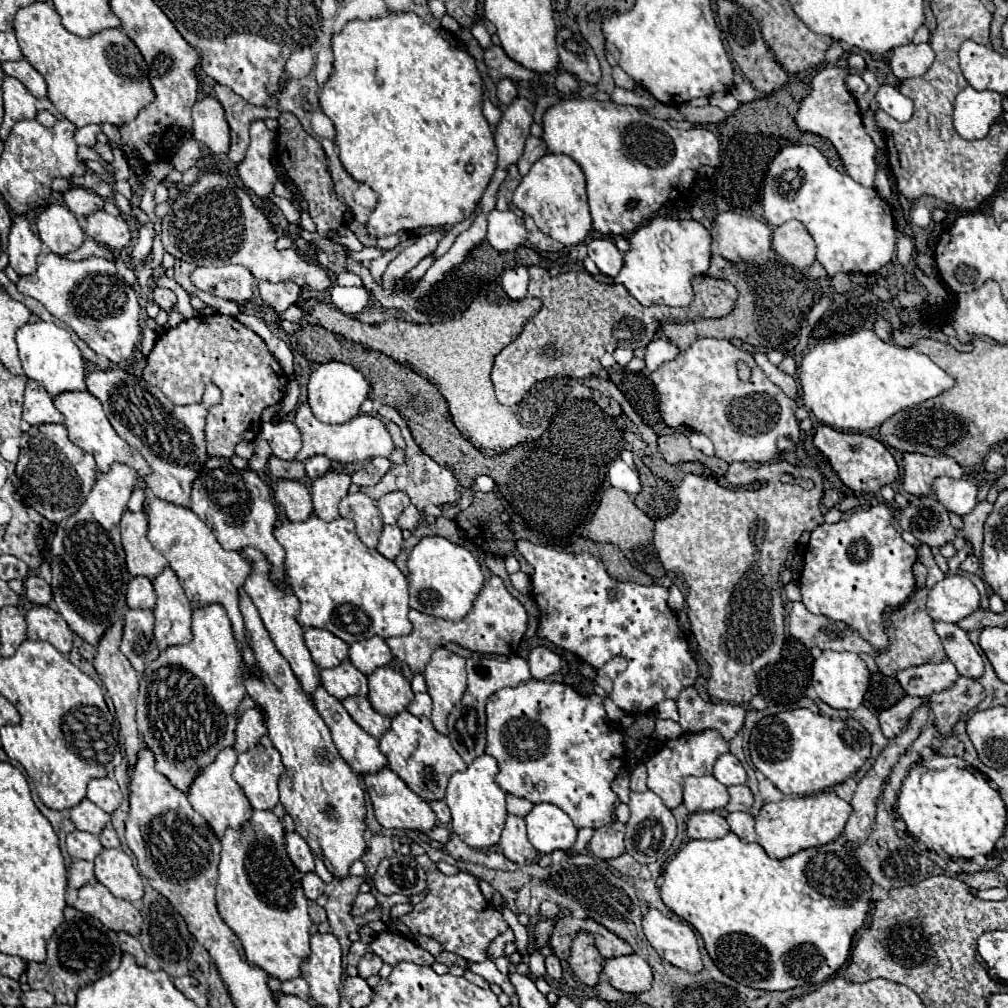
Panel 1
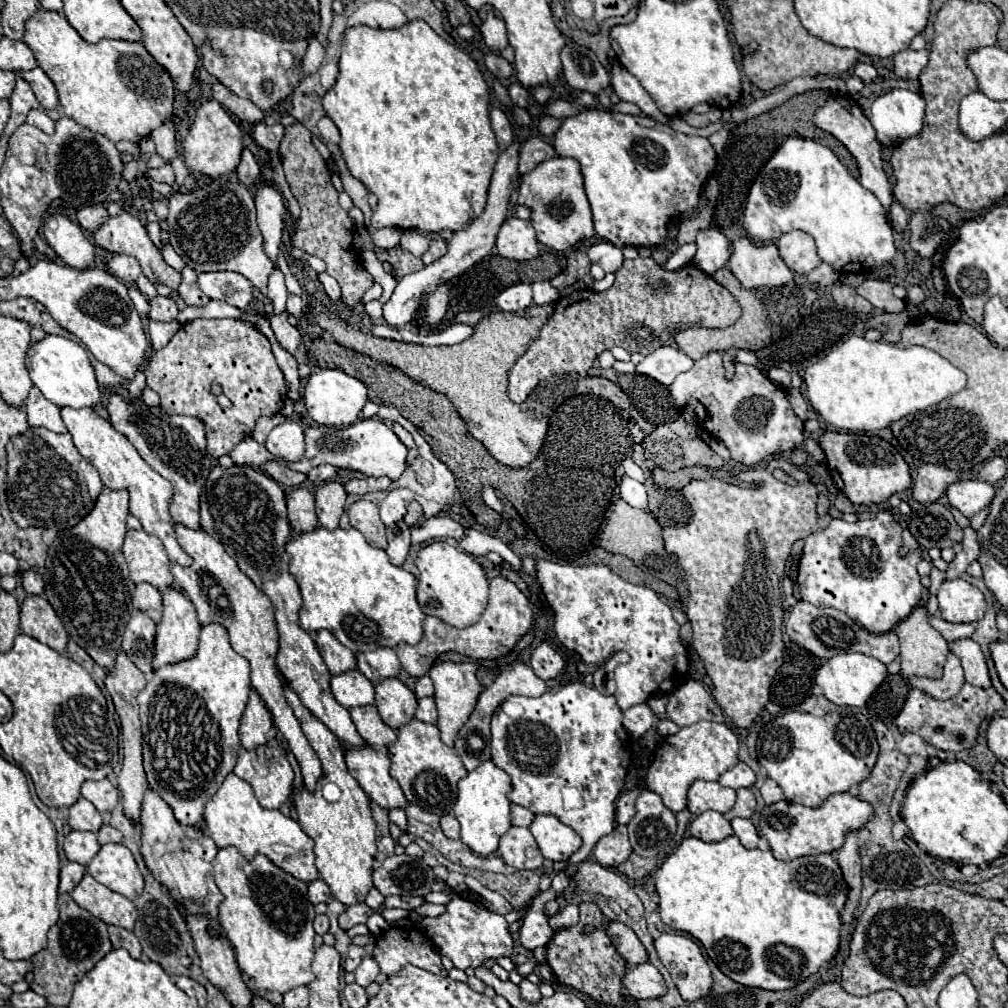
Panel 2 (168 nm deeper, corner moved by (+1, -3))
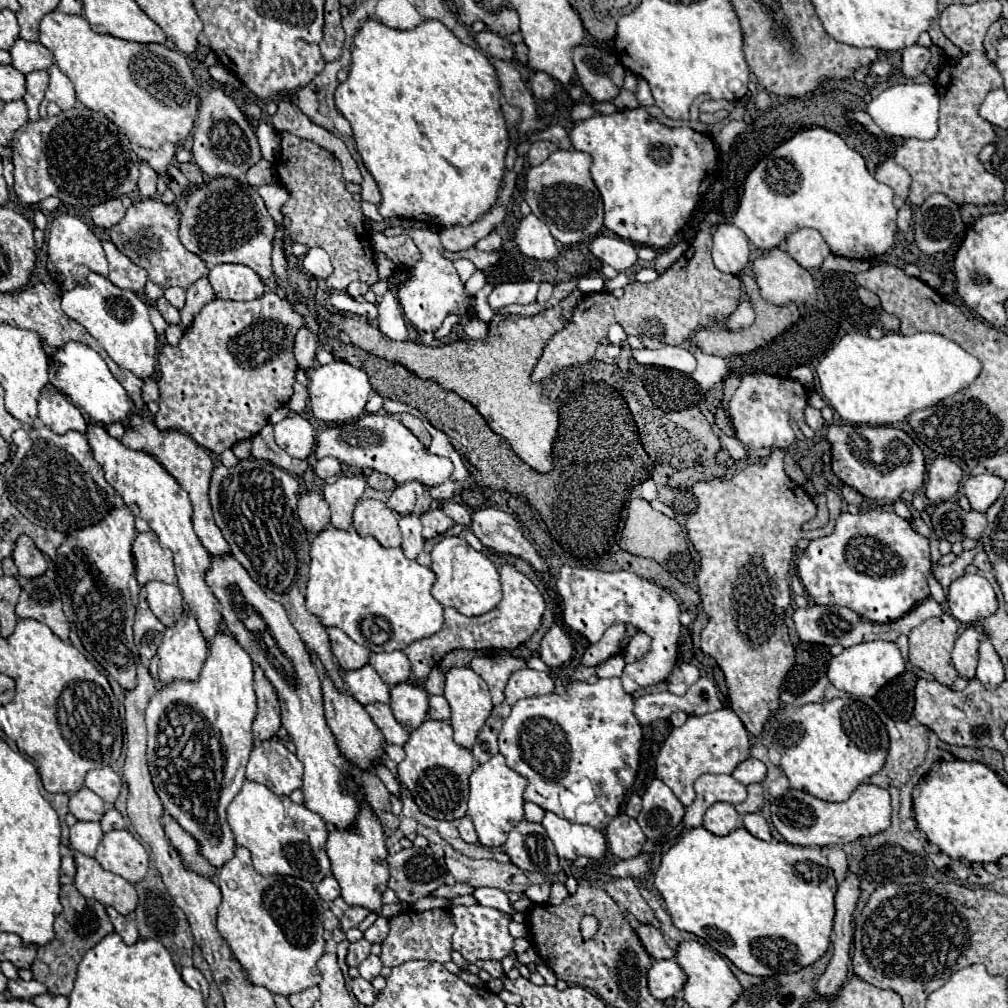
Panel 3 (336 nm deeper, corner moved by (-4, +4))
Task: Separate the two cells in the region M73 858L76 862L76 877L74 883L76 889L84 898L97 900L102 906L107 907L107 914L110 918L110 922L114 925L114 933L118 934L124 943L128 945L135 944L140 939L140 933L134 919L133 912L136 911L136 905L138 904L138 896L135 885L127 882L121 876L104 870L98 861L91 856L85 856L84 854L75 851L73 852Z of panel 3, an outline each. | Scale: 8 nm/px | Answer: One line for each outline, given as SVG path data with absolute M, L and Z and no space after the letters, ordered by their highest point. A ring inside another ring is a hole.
M75 851L76 889L84 898L97 900L102 906L113 907L122 916L133 915L138 904L135 885L121 876L104 870L91 856Z
M107 907L107 914L110 922L114 925L114 933L118 934L124 940L124 943L132 945L140 939L134 915L122 916L113 907Z

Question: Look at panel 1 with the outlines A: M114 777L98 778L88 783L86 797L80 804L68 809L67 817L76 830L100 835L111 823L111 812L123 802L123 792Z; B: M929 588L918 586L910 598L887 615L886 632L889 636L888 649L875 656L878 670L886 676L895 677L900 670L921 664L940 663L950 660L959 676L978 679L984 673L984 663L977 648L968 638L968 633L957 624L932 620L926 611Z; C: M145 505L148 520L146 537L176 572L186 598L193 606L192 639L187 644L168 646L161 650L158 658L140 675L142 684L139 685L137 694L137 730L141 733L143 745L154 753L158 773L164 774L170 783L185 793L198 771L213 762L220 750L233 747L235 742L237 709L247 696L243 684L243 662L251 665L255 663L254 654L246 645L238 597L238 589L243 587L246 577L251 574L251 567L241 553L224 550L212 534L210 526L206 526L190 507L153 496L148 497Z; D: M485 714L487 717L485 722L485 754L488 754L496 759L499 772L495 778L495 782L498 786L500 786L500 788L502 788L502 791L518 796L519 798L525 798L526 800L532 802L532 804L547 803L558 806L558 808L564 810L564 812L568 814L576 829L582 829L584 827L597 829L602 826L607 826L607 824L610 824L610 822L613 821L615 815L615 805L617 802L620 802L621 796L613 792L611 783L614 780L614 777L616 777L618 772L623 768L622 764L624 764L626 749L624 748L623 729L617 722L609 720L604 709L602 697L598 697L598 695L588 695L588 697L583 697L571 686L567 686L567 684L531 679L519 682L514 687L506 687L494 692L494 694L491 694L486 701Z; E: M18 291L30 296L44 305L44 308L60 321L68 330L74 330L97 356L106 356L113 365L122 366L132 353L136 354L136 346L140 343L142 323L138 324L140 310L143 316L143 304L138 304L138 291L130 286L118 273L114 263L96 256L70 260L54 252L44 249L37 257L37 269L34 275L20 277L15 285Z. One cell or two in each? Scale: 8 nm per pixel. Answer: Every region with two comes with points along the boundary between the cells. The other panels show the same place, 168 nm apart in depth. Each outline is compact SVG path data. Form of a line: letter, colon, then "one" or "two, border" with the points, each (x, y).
A: two, border (85, 797), (98, 806), (110, 813)
B: two, border (935, 621), (933, 624), (934, 631), (941, 642), (947, 658)
C: two, border (193, 608), (215, 602), (225, 609), (243, 661)
D: one
E: one

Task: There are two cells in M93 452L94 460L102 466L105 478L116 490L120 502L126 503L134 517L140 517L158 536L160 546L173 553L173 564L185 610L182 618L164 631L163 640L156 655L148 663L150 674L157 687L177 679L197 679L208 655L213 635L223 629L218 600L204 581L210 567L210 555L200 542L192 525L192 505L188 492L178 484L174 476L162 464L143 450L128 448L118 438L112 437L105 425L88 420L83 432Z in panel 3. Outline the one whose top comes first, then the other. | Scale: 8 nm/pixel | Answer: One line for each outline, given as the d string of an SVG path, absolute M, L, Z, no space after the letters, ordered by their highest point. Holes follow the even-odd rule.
M88 420L83 432L93 452L94 460L102 466L105 478L116 490L120 502L126 503L134 517L140 517L150 525L158 536L160 546L173 553L173 564L183 597L183 605L193 612L206 643L223 629L218 600L212 595L204 581L210 567L210 555L200 542L192 525L192 505L188 492L178 484L174 476L162 464L143 450L128 448L118 438L112 437L105 425Z
M185 608L182 618L174 626L166 628L156 655L148 663L150 674L156 680L157 687L162 687L177 679L197 679L208 655L208 650L209 643L206 643L193 612Z

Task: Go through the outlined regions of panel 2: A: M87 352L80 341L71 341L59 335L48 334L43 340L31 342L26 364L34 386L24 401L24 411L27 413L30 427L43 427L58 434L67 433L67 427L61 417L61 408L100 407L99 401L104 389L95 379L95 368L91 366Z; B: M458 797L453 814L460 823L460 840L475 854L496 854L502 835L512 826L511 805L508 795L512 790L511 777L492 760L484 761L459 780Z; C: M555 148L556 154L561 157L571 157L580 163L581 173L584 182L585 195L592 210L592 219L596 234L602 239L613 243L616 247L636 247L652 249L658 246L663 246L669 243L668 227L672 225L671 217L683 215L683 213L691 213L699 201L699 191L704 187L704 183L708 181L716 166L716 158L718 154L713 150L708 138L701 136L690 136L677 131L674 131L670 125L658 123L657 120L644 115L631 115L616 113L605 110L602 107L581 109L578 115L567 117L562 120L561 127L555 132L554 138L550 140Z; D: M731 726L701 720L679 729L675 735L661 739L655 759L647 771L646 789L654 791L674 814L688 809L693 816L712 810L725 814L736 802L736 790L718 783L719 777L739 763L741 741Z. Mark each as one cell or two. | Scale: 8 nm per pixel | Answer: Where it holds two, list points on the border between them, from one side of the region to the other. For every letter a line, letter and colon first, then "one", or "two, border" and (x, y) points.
A: two, border (33, 386), (46, 398), (60, 408)
B: one
C: one
D: two, border (717, 782), (701, 779), (695, 780), (688, 788), (686, 807)

